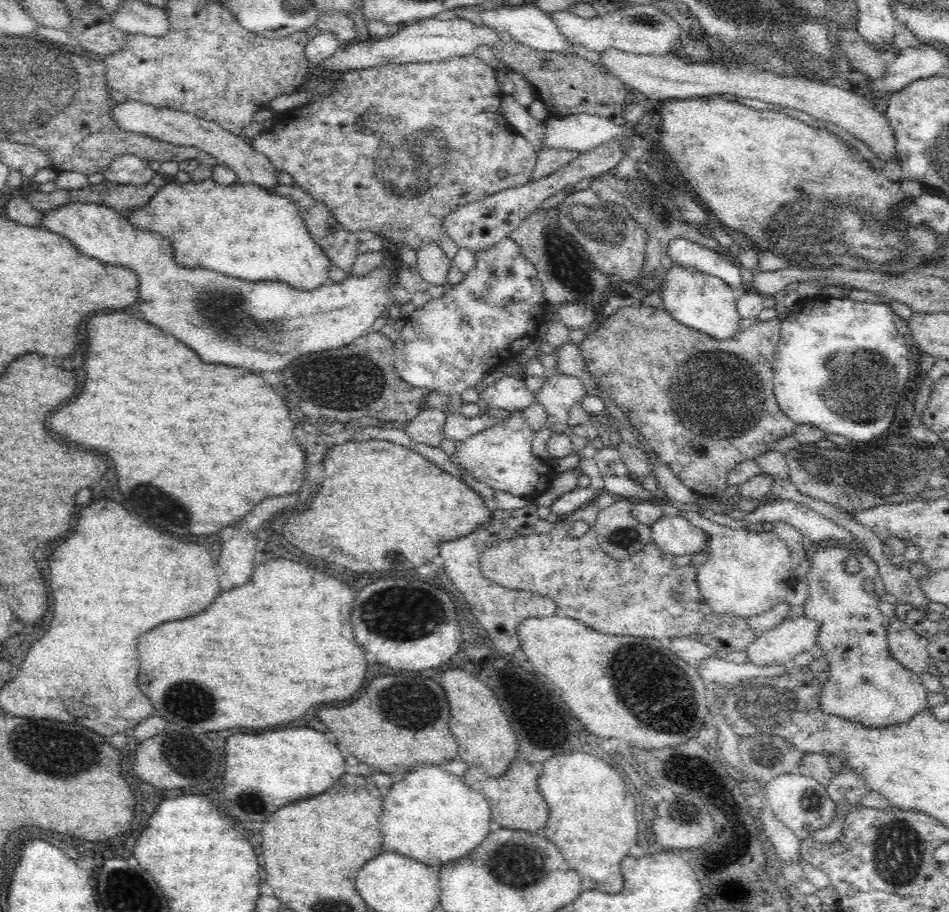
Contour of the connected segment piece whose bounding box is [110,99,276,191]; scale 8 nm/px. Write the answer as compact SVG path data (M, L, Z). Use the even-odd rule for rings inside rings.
M130 99L121 103L115 102L110 108L110 117L124 131L144 134L178 146L196 147L208 153L218 161L218 165L230 167L240 183L252 183L269 191L276 186L276 167L270 163L268 157L254 151L243 136L232 135L216 122L198 118L189 112L158 108L153 104Z

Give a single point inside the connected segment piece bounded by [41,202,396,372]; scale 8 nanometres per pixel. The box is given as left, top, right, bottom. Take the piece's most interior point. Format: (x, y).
(227, 321)

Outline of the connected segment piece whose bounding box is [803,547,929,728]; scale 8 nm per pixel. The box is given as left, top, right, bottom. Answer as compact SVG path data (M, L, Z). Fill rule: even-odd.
M812 548L810 550L809 558L810 558L810 570L808 570L806 581L808 584L808 598L805 600L803 604L803 615L808 618L816 621L816 623L820 623L818 626L818 632L816 636L816 644L823 650L825 654L825 659L828 661L828 673L829 678L826 680L826 683L823 684L823 688L820 694L819 708L823 714L830 714L831 716L838 716L843 720L848 720L849 722L858 722L867 728L888 728L888 726L900 726L901 724L906 724L906 722L910 722L912 718L916 717L916 714L920 714L922 710L926 710L929 708L927 705L928 692L926 688L922 685L921 676L912 673L912 671L904 668L902 664L900 664L890 652L889 642L887 641L887 632L888 627L891 623L891 618L884 615L880 610L880 606L878 605L878 599L881 598L887 590L885 589L885 584L883 583L881 574L879 573L877 564L867 555L866 552L860 550L858 548L854 555L856 555L856 559L858 559L858 563L860 563L860 570L858 572L848 572L845 567L845 562L848 557L852 557L853 552L851 550L842 549L842 548ZM866 578L872 578L874 580L874 591L866 591L864 587L862 587L862 581L866 580Z

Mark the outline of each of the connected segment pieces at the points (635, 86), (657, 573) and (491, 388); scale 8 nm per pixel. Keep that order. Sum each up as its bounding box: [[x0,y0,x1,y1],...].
[[598,48,896,160],[479,503,705,641],[480,370,534,411]]

